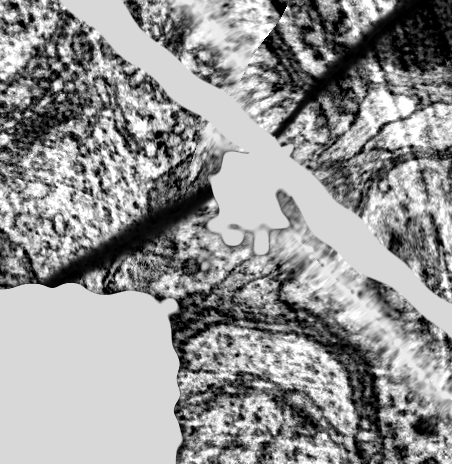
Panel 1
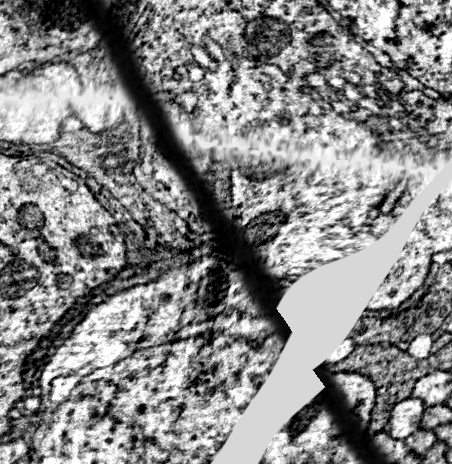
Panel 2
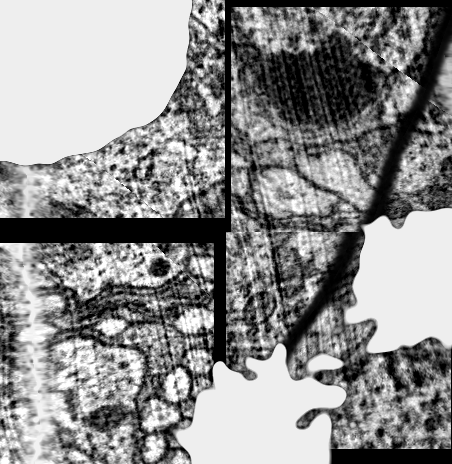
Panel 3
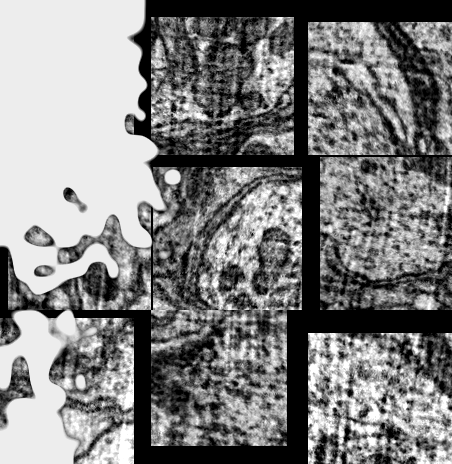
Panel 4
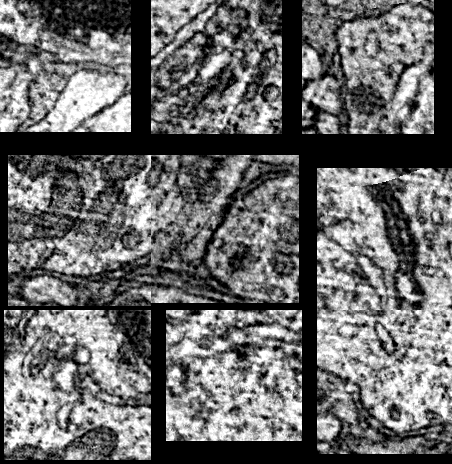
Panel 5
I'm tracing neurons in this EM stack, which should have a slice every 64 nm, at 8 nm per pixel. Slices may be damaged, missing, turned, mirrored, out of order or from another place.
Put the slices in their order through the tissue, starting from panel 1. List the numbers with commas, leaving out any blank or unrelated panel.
1, 3, 5, 2, 4

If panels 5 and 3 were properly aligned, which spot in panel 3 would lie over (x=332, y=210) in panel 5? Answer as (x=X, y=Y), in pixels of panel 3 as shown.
(x=327, y=341)

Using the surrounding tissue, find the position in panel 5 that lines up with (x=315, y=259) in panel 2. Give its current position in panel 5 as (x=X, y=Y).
(x=420, y=402)

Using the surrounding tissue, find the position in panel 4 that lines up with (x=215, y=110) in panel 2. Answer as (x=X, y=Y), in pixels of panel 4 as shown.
(x=328, y=441)

